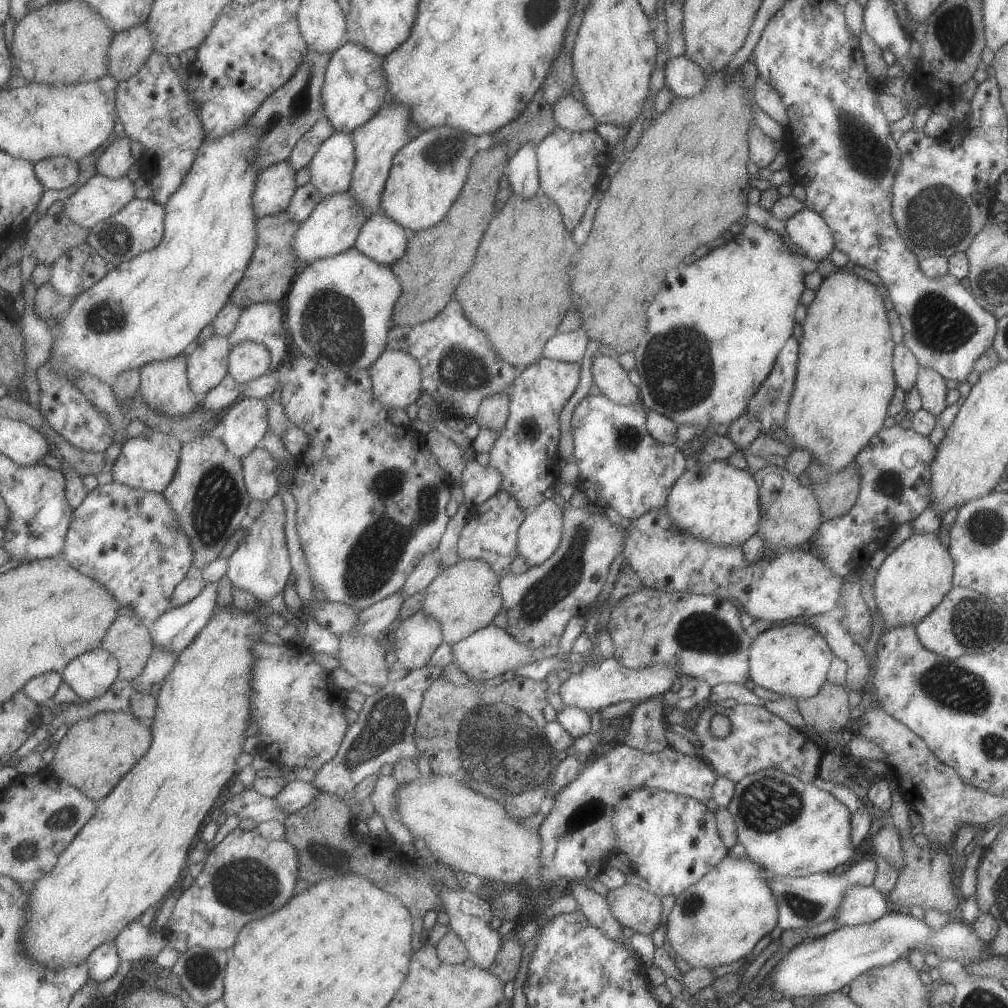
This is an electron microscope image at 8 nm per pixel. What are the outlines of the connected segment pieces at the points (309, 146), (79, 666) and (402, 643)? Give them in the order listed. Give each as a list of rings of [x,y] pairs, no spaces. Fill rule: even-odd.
[[[325,117],[321,123],[311,132],[306,134],[306,137],[297,145],[294,150],[292,159],[290,160],[293,168],[296,171],[302,168],[311,167],[314,158],[321,152],[322,146],[334,135],[336,130],[330,123],[330,120]]]
[[[97,649],[69,665],[62,673],[77,695],[86,701],[104,697],[121,679],[121,661],[105,649]]]
[[[422,609],[402,622],[392,641],[397,665],[409,672],[429,666],[435,653],[446,643],[442,624]]]

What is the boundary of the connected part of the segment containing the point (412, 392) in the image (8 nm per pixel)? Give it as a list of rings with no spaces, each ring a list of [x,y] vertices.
[[[389,350],[370,370],[377,400],[390,409],[407,409],[423,396],[423,367],[412,354]]]

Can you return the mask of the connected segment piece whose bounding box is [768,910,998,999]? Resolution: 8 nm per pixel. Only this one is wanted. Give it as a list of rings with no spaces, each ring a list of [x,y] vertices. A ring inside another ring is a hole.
[[[889,911],[885,916],[882,916],[882,919],[876,920],[876,922],[872,922],[871,924],[862,924],[862,925],[853,925],[850,927],[841,927],[839,930],[836,930],[834,932],[831,932],[827,936],[816,938],[816,939],[808,939],[804,941],[802,944],[798,944],[791,952],[788,952],[788,955],[784,957],[774,968],[772,968],[772,972],[768,974],[768,979],[771,980],[771,983],[773,984],[773,989],[777,991],[781,996],[789,997],[791,999],[800,998],[804,996],[823,996],[823,995],[830,995],[831,993],[840,991],[844,986],[850,985],[860,974],[863,974],[864,972],[873,970],[874,968],[881,968],[890,964],[893,964],[896,962],[896,960],[902,959],[902,958],[908,958],[909,953],[917,950],[923,953],[925,956],[928,953],[936,954],[937,956],[942,957],[943,959],[949,959],[952,961],[957,961],[958,963],[962,964],[962,966],[968,966],[975,963],[978,963],[982,960],[987,960],[990,957],[998,957],[998,956],[991,956],[991,948],[989,947],[988,943],[985,943],[979,937],[977,936],[977,933],[973,930],[973,928],[970,928],[970,926],[967,926],[967,924],[964,924],[963,922],[953,922],[953,919],[951,919],[943,928],[940,929],[934,929],[928,926],[924,920],[919,920],[914,918],[912,915],[907,916],[906,912],[895,912],[895,911]]]

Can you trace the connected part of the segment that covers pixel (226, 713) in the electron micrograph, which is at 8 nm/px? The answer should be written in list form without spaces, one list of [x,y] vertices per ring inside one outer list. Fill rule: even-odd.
[[[234,603],[230,604],[230,606],[226,608],[220,608],[219,612],[215,614],[215,616],[212,618],[210,624],[204,628],[202,634],[200,634],[200,637],[187,649],[184,650],[181,654],[180,661],[178,662],[178,665],[176,668],[174,668],[174,671],[170,676],[168,676],[168,679],[164,682],[162,685],[161,694],[159,696],[159,710],[157,713],[157,718],[154,722],[151,723],[153,732],[155,735],[155,742],[153,745],[153,748],[150,750],[150,753],[137,765],[138,768],[134,768],[134,772],[130,772],[124,780],[122,780],[121,784],[112,792],[112,795],[110,797],[107,797],[104,801],[100,803],[99,810],[97,813],[97,816],[84,828],[84,831],[77,837],[77,840],[74,840],[74,843],[72,846],[70,846],[70,849],[61,857],[60,863],[58,864],[58,867],[49,874],[46,874],[44,878],[42,878],[40,881],[36,882],[36,886],[34,890],[31,892],[31,900],[29,903],[29,910],[27,913],[27,922],[23,931],[23,942],[26,942],[26,952],[34,958],[34,961],[38,960],[38,962],[42,962],[42,965],[45,965],[46,967],[52,968],[52,969],[58,969],[58,968],[65,968],[70,967],[73,964],[73,961],[88,961],[90,959],[90,956],[94,955],[95,951],[98,951],[98,948],[101,948],[104,944],[114,943],[118,941],[118,938],[122,935],[122,932],[125,932],[125,929],[134,922],[137,922],[142,918],[142,914],[146,914],[146,910],[149,908],[157,908],[159,909],[164,903],[165,900],[173,894],[174,890],[178,888],[186,876],[186,873],[188,871],[188,858],[190,858],[190,854],[192,851],[192,846],[196,844],[196,840],[198,840],[198,836],[200,836],[200,832],[202,832],[202,826],[204,826],[204,822],[206,822],[206,818],[208,818],[208,814],[210,812],[215,812],[212,810],[214,806],[218,803],[218,799],[222,794],[224,794],[224,790],[226,790],[226,786],[228,786],[228,782],[232,784],[236,777],[238,776],[238,773],[240,772],[240,767],[238,766],[240,757],[244,757],[242,755],[242,752],[244,751],[244,744],[246,744],[246,732],[248,732],[248,727],[252,723],[251,717],[253,714],[253,705],[251,700],[251,693],[253,692],[253,681],[254,681],[254,668],[255,668],[255,655],[253,652],[255,644],[260,641],[260,636],[262,634],[266,633],[268,629],[269,623],[267,622],[267,616],[270,615],[273,611],[268,608],[261,608],[261,612],[258,613],[248,613],[245,611],[242,611],[238,609]]]

